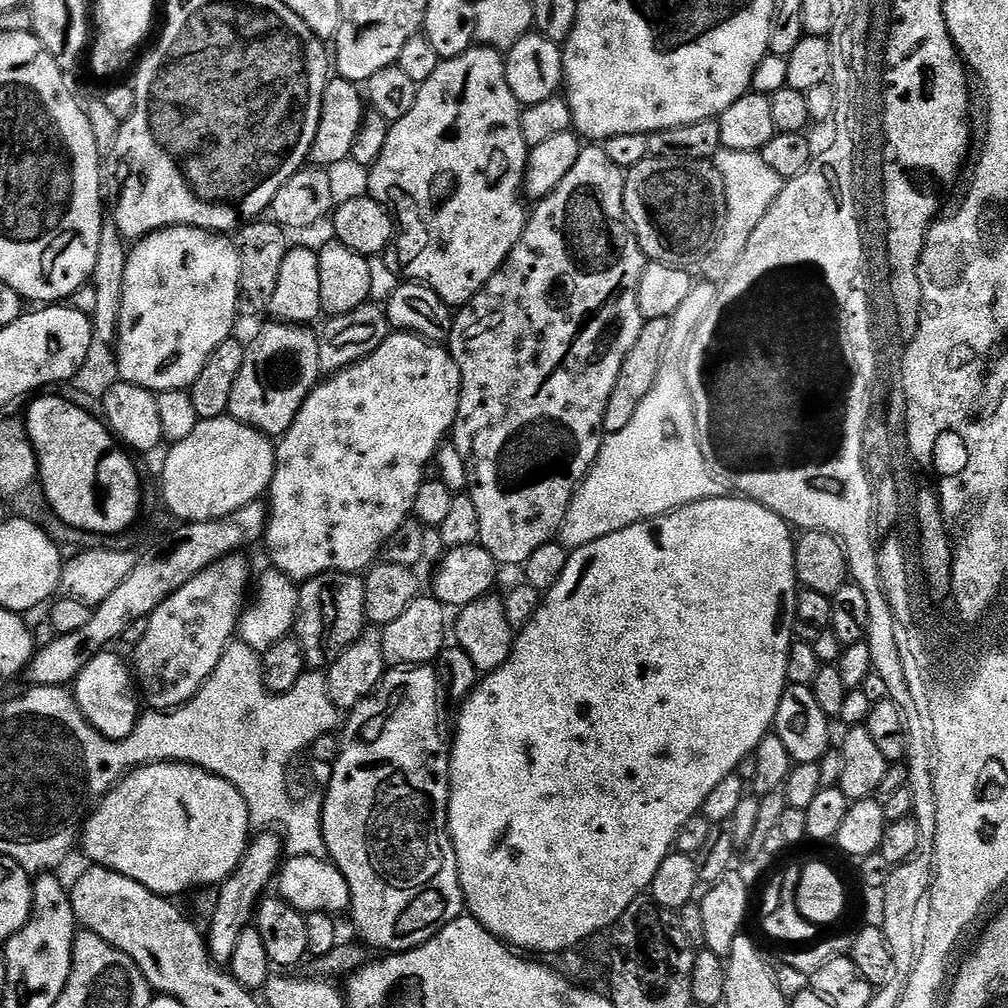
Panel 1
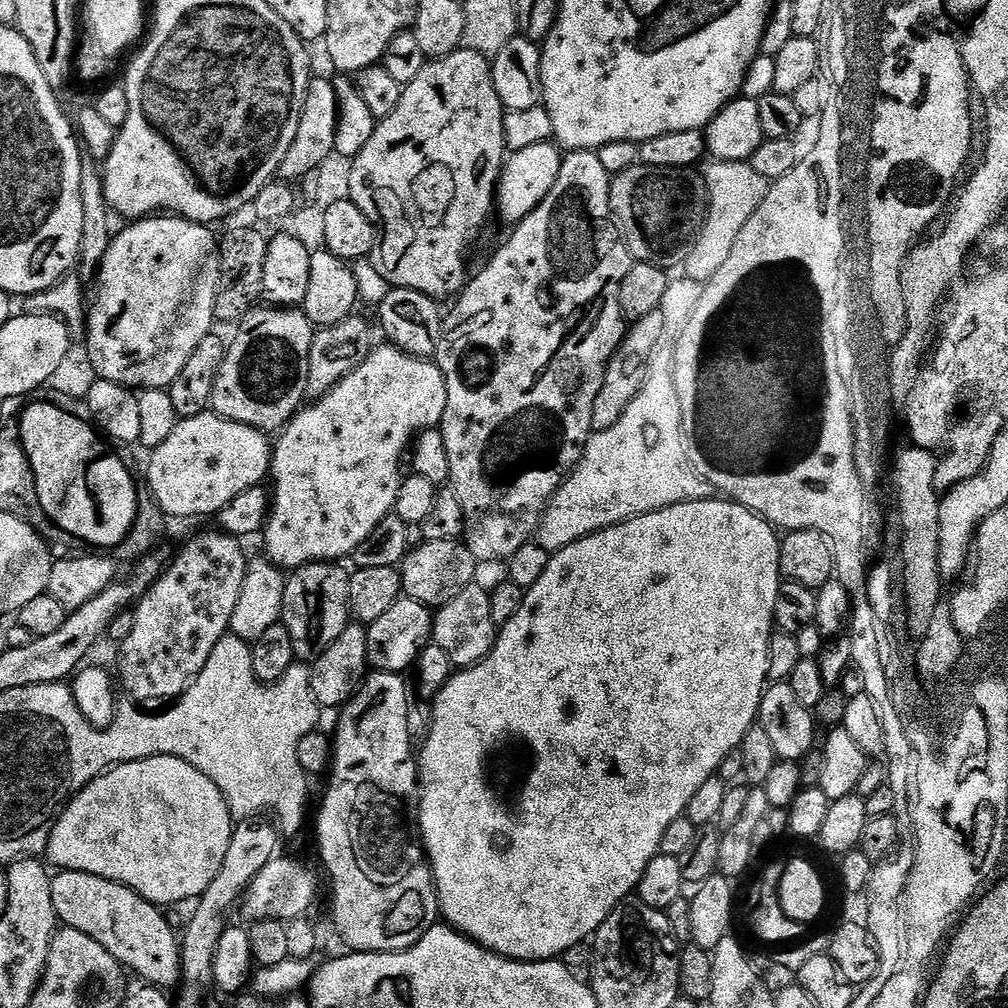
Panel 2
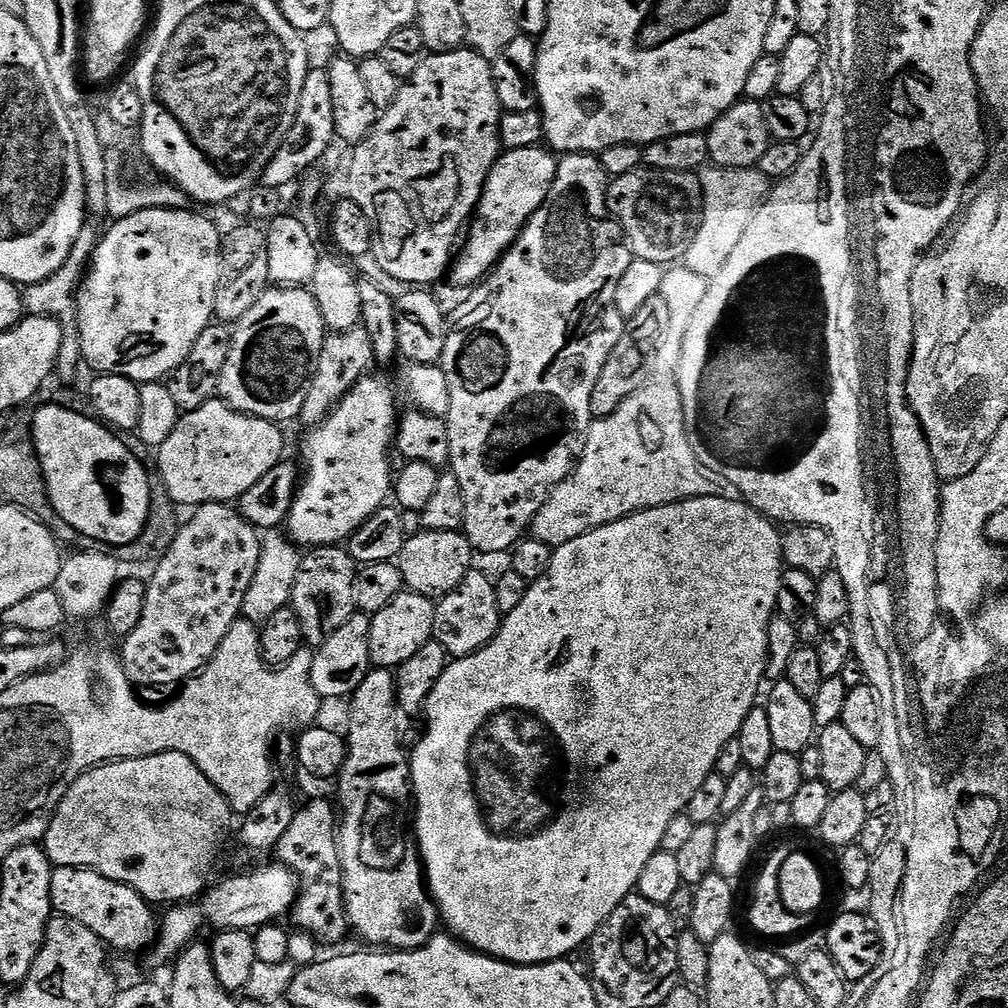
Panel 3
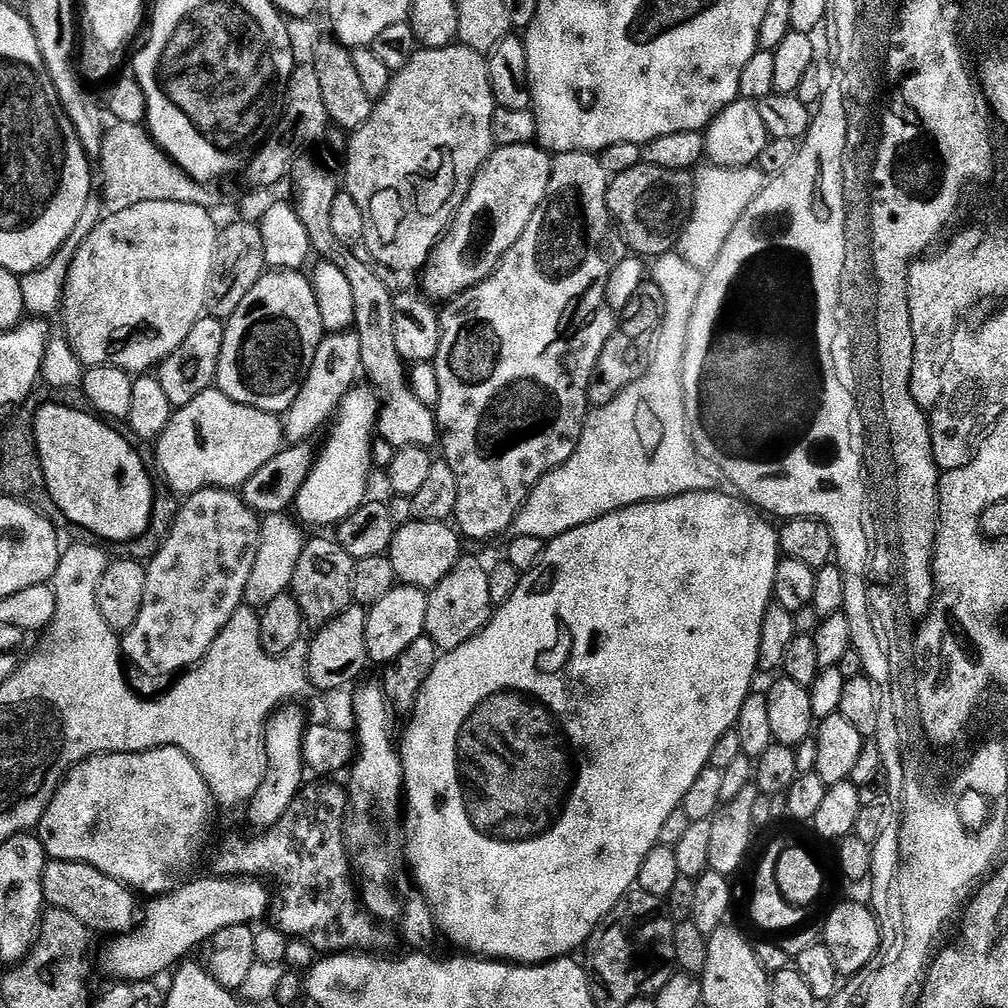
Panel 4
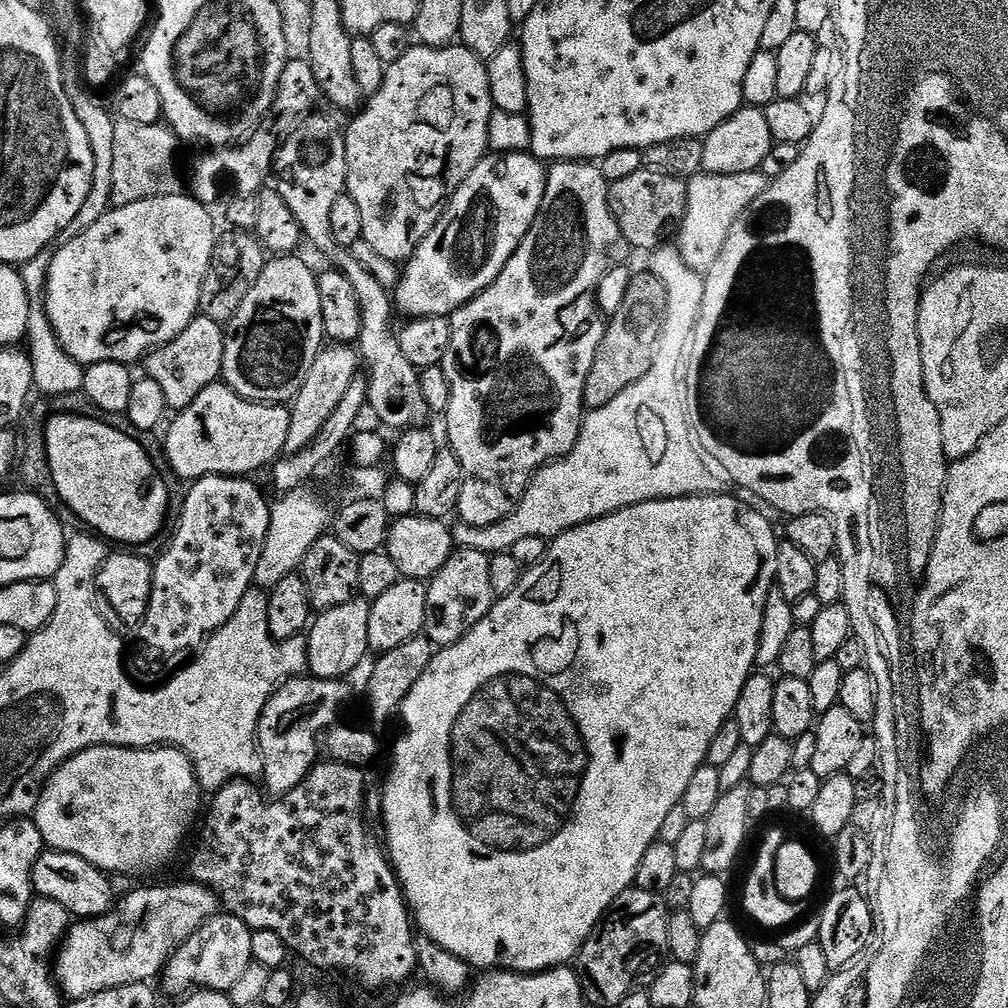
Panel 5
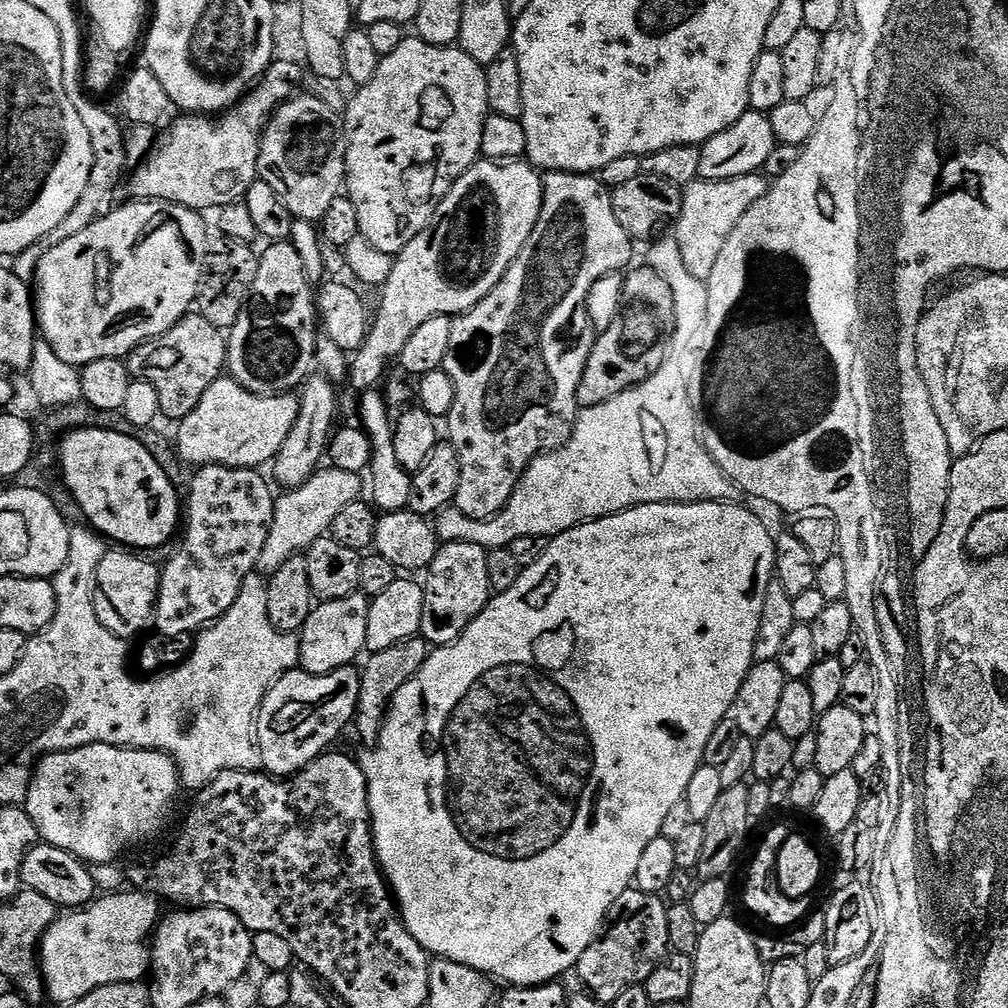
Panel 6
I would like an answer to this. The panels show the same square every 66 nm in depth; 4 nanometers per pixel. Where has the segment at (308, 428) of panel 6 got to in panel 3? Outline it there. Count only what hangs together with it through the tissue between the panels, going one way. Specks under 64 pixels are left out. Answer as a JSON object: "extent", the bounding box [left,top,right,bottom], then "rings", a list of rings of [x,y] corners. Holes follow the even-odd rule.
{"extent":[299,326,373,426],"rings":[[[363,326],[351,328],[349,332],[333,332],[325,335],[324,345],[316,360],[316,371],[312,373],[312,383],[308,385],[308,393],[304,395],[304,405],[300,408],[299,419],[305,420],[308,426],[322,423],[373,364],[372,336]]]}

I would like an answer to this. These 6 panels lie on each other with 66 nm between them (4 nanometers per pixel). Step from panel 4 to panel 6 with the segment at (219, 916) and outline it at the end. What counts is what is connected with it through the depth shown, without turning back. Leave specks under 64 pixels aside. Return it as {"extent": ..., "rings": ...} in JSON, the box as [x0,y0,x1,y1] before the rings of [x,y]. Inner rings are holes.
{"extent":[38,890,162,1006],"rings":[[[139,890],[116,892],[113,896],[101,895],[83,910],[72,910],[61,915],[48,929],[38,949],[38,967],[44,977],[44,987],[49,1000],[67,1006],[78,998],[86,998],[90,990],[98,986],[110,986],[114,982],[143,981],[150,972],[150,937],[162,919],[161,901]]]}

